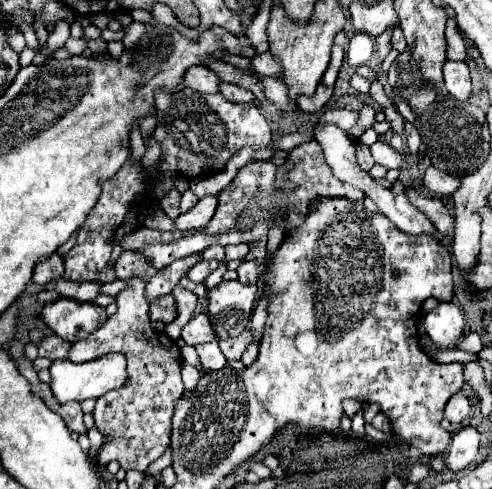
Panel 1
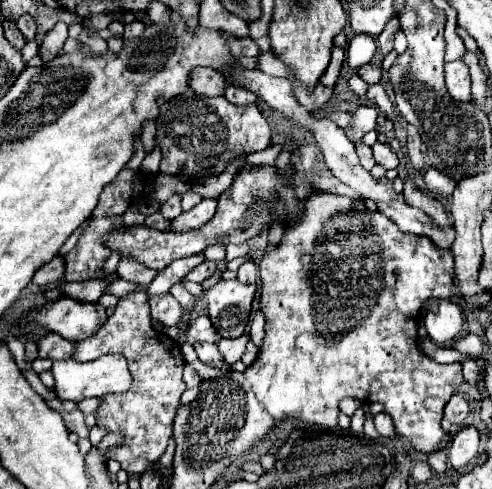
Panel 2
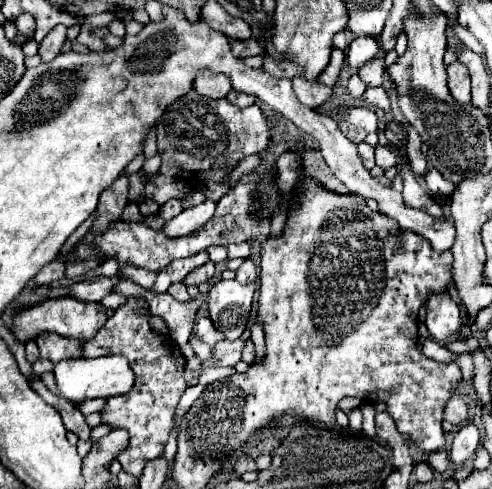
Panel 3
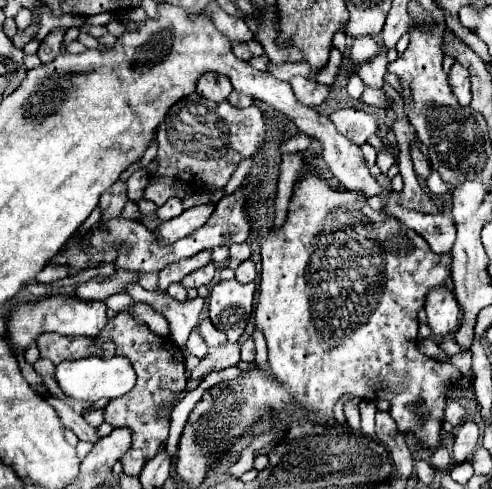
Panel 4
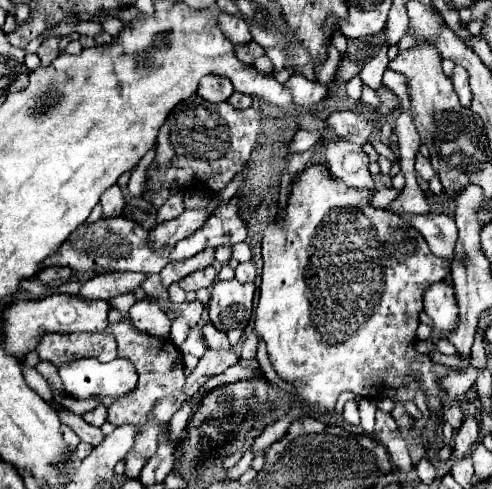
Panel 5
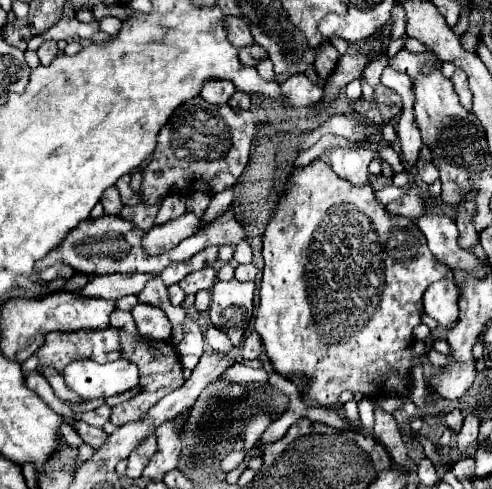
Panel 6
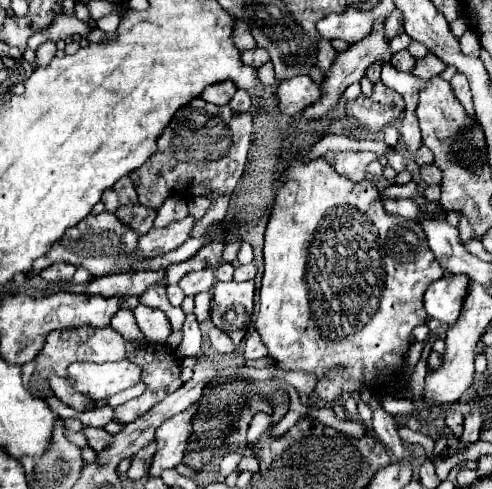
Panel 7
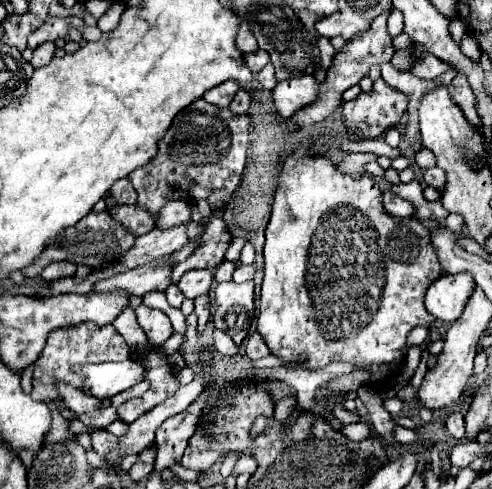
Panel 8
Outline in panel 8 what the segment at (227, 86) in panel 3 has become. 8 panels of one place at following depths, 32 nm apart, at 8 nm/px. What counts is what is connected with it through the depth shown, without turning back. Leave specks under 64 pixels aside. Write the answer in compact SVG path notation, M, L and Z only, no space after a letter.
M228 80L228 82L224 82L224 84L220 84L220 86L212 88L212 90L208 90L204 94L204 100L210 102L210 104L214 104L214 106L224 108L224 106L228 106L232 102L232 98L236 96L238 90L240 90L240 84L236 80Z

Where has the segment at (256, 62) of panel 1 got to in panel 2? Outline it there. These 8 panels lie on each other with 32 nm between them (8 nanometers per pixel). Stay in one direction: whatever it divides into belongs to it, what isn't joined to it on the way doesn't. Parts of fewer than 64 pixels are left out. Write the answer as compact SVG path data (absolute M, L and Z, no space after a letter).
M271 51L260 53L258 56L258 66L256 68L271 76L293 79L291 69L275 57Z

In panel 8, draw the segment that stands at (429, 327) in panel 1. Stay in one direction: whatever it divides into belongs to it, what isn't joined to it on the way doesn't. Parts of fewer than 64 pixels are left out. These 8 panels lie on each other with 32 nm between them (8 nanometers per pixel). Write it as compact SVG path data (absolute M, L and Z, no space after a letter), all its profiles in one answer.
M470 272L442 274L426 292L426 308L438 320L452 324L464 310L466 302L476 290L476 282Z

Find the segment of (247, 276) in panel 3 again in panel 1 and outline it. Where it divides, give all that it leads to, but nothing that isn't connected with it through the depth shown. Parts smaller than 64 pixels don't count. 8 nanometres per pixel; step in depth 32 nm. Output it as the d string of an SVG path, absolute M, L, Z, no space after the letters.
M242 262L240 268L238 268L238 280L242 284L256 284L258 282L258 276L260 276L260 268L256 262Z

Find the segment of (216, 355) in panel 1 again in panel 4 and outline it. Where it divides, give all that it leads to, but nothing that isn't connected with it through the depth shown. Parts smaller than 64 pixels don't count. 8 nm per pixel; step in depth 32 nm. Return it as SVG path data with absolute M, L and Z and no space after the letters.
M192 330L190 338L188 338L188 342L186 342L186 348L188 348L190 354L194 354L194 356L198 356L198 358L204 358L206 352L208 352L208 346L206 346L204 340L200 338L198 330Z

